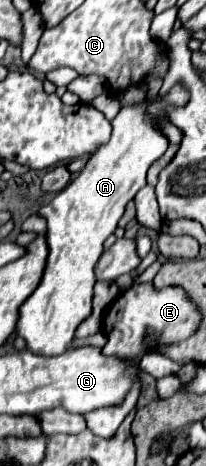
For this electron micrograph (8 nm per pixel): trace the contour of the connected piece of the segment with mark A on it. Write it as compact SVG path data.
M174 85L166 95L156 95L154 99L146 97L142 103L136 105L122 105L122 111L110 121L112 135L108 143L102 143L98 151L94 151L84 165L84 169L62 189L48 205L40 207L38 215L48 221L48 263L44 277L38 285L38 289L26 299L26 303L20 307L20 319L18 319L18 335L26 339L28 349L36 355L56 355L70 347L76 327L92 313L92 289L96 283L94 277L94 265L102 255L104 241L116 231L120 217L124 215L126 203L134 199L134 195L146 185L146 171L150 165L160 159L168 149L168 139L159 128L162 121L168 120L166 111L168 107L182 107L188 101L188 91L182 85Z

